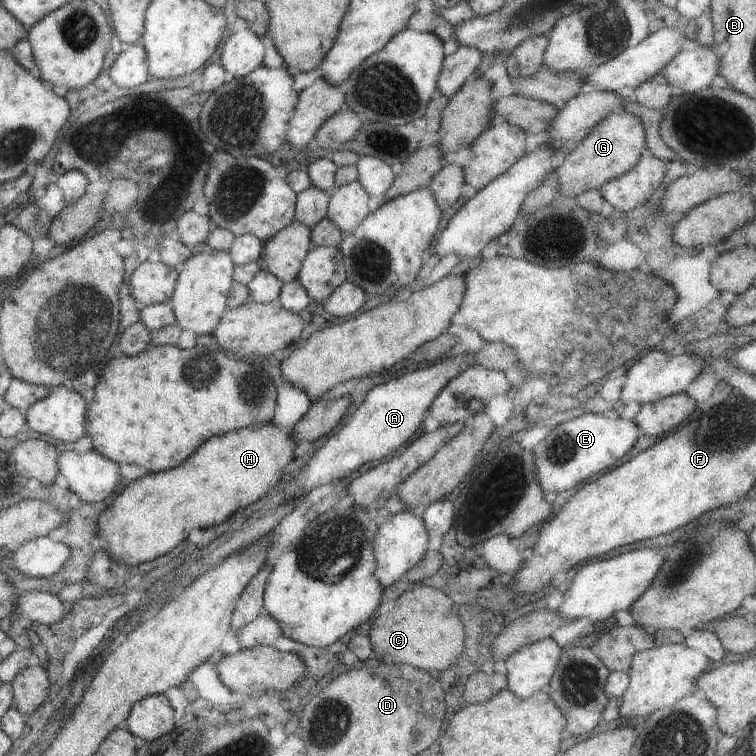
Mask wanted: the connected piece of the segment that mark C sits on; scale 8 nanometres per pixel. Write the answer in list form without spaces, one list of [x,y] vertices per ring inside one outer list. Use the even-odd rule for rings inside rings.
[[[418,584],[395,598],[393,607],[383,616],[370,621],[367,635],[355,635],[347,641],[347,648],[358,661],[373,654],[383,663],[403,663],[428,673],[448,670],[463,650],[463,626],[452,600],[439,588]],[[373,646],[373,648],[371,648]]]

